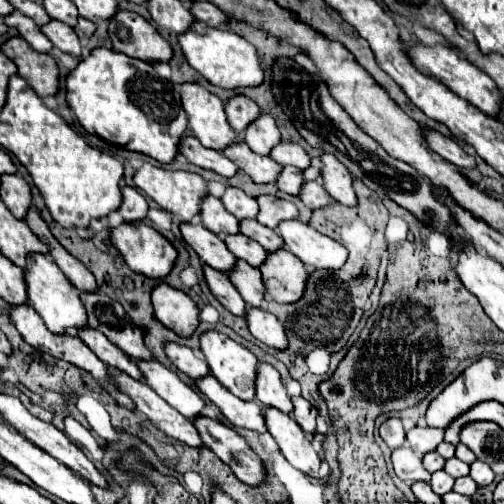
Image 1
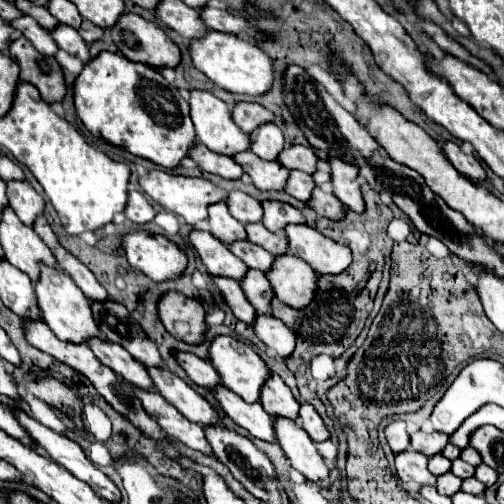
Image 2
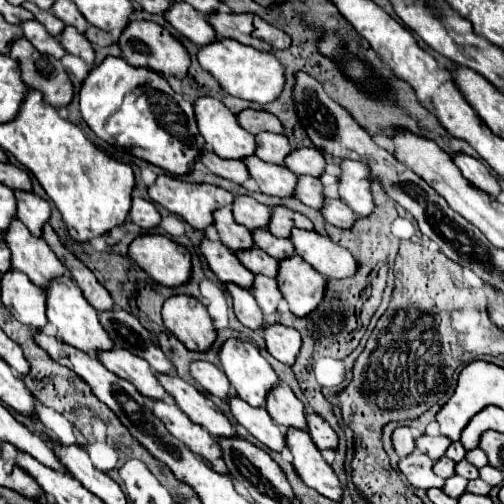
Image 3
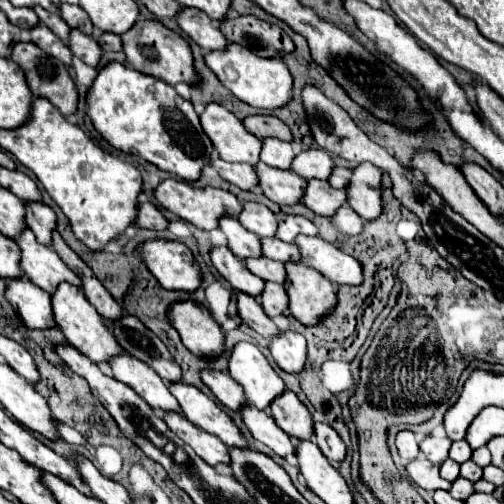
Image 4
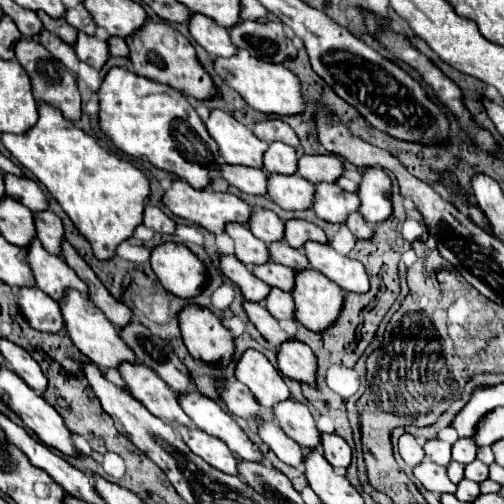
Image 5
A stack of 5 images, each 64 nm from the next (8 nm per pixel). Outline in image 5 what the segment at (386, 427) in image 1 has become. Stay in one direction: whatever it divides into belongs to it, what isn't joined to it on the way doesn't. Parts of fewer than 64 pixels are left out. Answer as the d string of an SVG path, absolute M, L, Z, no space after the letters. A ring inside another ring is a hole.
M402 434L402 436L400 436L398 450L400 450L402 460L404 460L408 466L420 464L420 462L424 460L424 450L422 450L422 446L416 442L416 438L414 438L412 434Z

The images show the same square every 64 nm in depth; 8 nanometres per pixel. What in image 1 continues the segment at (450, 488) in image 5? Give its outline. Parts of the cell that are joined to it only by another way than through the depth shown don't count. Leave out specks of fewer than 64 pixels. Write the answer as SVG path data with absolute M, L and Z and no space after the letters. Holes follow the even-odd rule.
M398 448L392 452L394 472L404 482L428 482L430 472L422 466L422 456L412 452L410 448Z

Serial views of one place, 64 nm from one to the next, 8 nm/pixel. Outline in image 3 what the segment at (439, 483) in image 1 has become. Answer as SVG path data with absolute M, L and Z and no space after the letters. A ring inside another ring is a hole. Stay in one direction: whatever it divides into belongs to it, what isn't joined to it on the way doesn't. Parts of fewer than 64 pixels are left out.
M452 476L446 480L446 486L442 490L452 498L460 498L466 492L466 486L468 486L468 480L464 480L462 476Z

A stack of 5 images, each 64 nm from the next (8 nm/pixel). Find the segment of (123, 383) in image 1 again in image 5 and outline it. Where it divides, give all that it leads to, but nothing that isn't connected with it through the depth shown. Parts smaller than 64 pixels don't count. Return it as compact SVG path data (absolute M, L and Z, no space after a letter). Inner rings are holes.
M178 426L176 432L182 436L182 440L188 444L188 448L204 458L210 466L226 472L226 474L236 474L238 476L238 458L234 452L230 452L230 448L214 438L214 436L208 436L204 434L202 430L190 430L190 428L184 428L184 426Z

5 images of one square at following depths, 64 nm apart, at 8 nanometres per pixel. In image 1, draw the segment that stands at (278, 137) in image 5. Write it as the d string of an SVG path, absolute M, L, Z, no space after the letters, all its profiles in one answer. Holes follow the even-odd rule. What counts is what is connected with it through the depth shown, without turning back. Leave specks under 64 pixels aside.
M234 96L226 102L228 122L240 136L246 132L248 124L252 124L256 118L260 118L260 114L262 114L262 108L246 96Z

